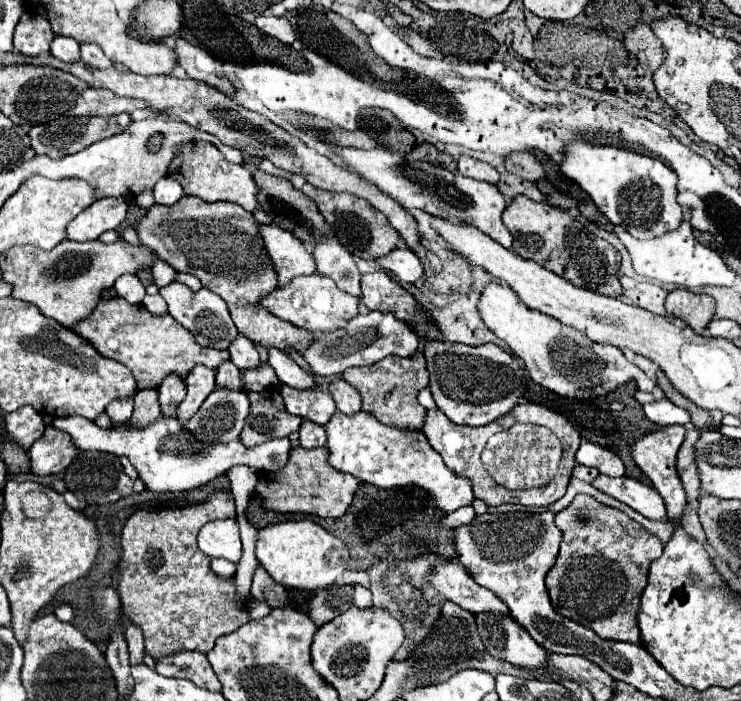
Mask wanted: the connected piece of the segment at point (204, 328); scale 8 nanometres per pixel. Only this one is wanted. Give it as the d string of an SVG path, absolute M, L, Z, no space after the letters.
M171 282L171 284L163 286L159 294L165 298L165 302L169 306L169 314L181 326L185 326L187 330L191 330L191 334L195 336L195 340L201 346L211 346L211 348L225 350L229 346L229 342L237 336L237 328L233 326L233 320L229 316L227 304L217 294L213 294L211 290L201 288L201 290L193 292L189 286L185 286L181 282Z

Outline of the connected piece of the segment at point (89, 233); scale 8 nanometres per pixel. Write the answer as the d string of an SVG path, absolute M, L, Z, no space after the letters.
M101 198L85 208L67 226L67 238L77 242L97 240L107 230L117 230L125 220L129 198Z

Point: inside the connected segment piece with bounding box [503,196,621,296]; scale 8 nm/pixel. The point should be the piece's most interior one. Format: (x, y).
(562, 245)

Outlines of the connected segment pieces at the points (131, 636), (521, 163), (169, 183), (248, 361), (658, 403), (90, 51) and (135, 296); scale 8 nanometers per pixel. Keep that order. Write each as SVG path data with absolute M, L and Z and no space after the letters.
M127 622L125 626L125 638L127 638L127 644L129 644L129 654L131 654L131 662L137 664L137 662L143 662L143 632L133 624L133 622Z
M525 152L511 154L505 158L505 166L511 174L517 174L529 182L537 182L545 176L543 166L539 164L539 160L533 154L525 154Z
M163 176L155 188L153 188L153 194L155 194L155 202L157 204L165 204L165 206L171 206L173 202L177 202L181 196L183 196L183 188L177 180L169 178L169 176Z
M241 334L231 342L229 354L231 354L231 362L235 362L235 366L241 370L257 368L261 362L255 344L247 336L241 336Z
M667 398L655 400L651 404L643 404L643 412L657 426L671 426L671 424L687 424L689 422L689 412L675 406Z
M81 44L81 60L91 68L109 68L113 64L97 44Z
M135 274L119 276L117 282L113 284L113 290L117 292L117 296L125 298L131 304L141 304L141 300L145 296L145 286L139 282L139 278Z

